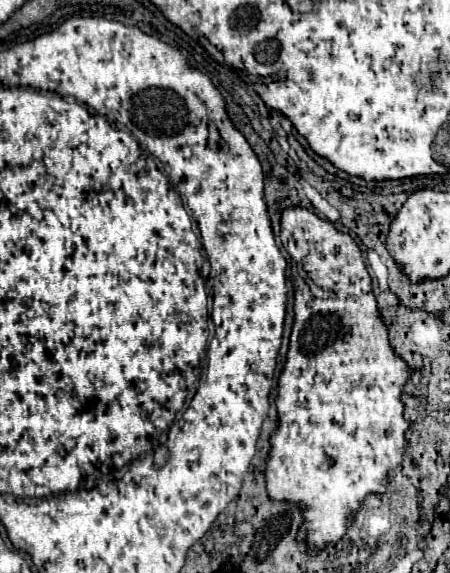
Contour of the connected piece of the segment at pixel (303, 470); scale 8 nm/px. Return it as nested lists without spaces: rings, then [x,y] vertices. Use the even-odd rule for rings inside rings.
[[[286,208],[282,212],[282,220],[280,220],[280,240],[282,240],[284,250],[292,258],[290,266],[292,266],[292,274],[294,274],[294,286],[296,286],[296,290],[294,290],[294,326],[292,326],[292,336],[290,336],[288,360],[286,360],[282,376],[280,376],[280,388],[278,388],[278,398],[276,398],[276,408],[278,408],[280,420],[278,420],[278,430],[270,438],[272,450],[270,450],[268,466],[266,466],[266,486],[268,486],[268,494],[272,500],[294,500],[294,502],[300,502],[306,506],[304,530],[300,532],[300,538],[304,538],[308,544],[314,544],[314,548],[318,550],[318,548],[326,546],[328,542],[336,542],[344,536],[348,516],[358,510],[358,506],[362,504],[362,500],[370,492],[384,492],[388,470],[394,470],[400,464],[402,450],[406,448],[404,432],[408,430],[408,422],[402,416],[404,406],[400,402],[400,390],[402,390],[404,382],[410,378],[410,368],[406,366],[404,360],[394,356],[394,352],[390,348],[388,332],[384,330],[384,324],[378,316],[376,298],[372,294],[370,274],[364,266],[362,252],[348,234],[338,232],[332,222],[318,218],[314,212],[310,212],[306,208]]]

